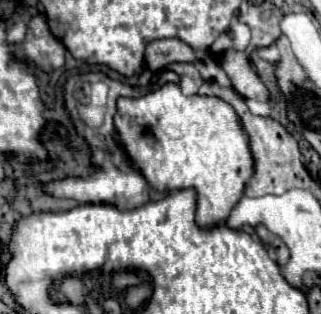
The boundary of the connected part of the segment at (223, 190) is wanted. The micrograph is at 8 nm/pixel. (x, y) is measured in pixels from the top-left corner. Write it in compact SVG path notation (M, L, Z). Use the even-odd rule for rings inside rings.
M165 83L139 99L121 97L115 129L127 155L135 161L135 169L143 173L149 185L157 191L189 187L197 191L195 221L203 229L225 223L253 175L253 155L241 121L231 105L217 97L185 97L179 85Z

